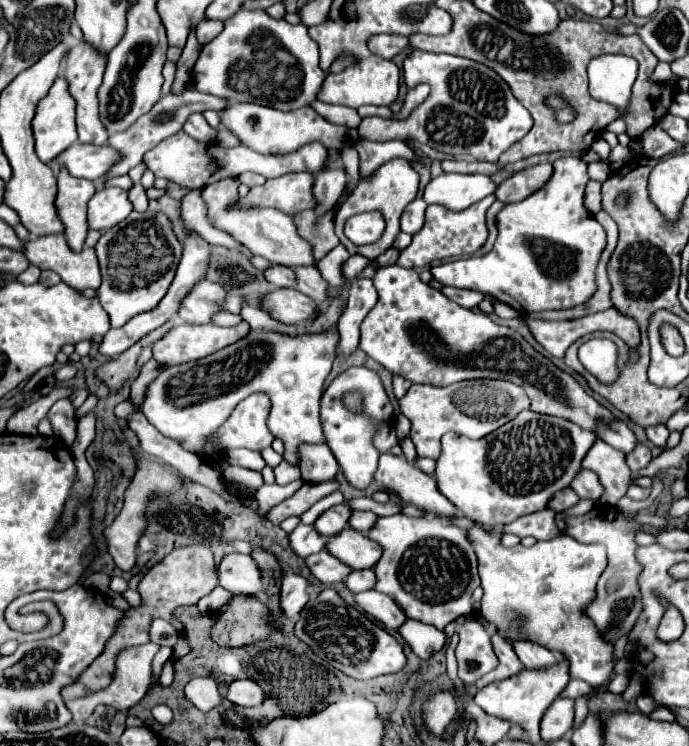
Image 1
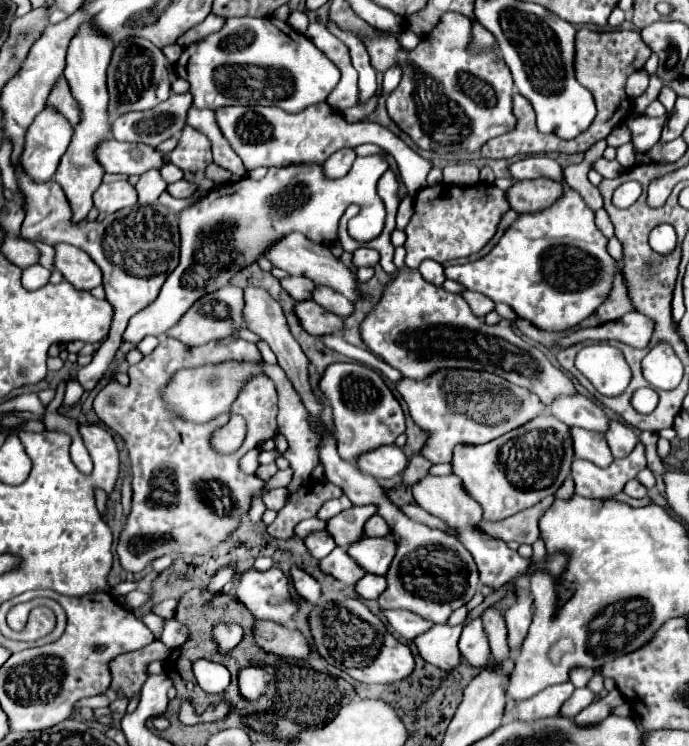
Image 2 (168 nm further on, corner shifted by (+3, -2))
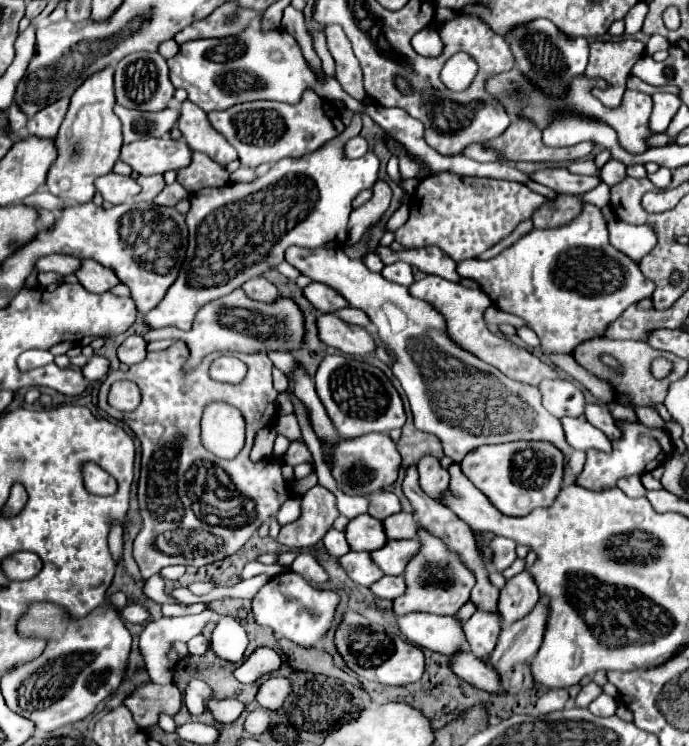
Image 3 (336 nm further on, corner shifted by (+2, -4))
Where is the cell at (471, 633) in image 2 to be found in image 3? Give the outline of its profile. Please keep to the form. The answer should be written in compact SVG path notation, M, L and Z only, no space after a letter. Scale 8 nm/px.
M477 610L463 624L463 630L465 630L471 652L477 658L487 658L495 650L501 628L503 628L503 624L501 624L501 614L499 612Z

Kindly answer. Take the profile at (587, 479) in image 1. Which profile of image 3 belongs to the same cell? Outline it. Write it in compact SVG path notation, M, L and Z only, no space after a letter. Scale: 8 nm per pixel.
M615 420L617 428L621 430L621 438L617 442L611 442L613 450L611 454L599 452L599 450L589 450L587 452L587 462L583 472L579 474L577 484L583 488L609 488L615 486L619 478L631 476L631 474L643 474L655 466L665 464L673 456L673 442L665 430L659 428L649 428L645 424L637 422L623 422Z

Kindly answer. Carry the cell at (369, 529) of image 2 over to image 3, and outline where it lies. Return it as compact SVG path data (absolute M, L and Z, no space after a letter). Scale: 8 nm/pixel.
M397 512L389 516L383 524L385 524L385 534L389 536L389 540L415 538L419 532L419 522L415 520L415 514L411 512Z

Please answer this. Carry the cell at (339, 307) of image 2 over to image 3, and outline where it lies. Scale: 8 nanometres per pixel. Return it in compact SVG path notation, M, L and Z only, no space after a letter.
M343 308L341 312L337 312L337 316L341 318L341 320L345 320L345 322L349 322L349 324L357 324L357 326L369 326L369 318L365 316L365 312L361 312L361 310L357 310L357 308Z

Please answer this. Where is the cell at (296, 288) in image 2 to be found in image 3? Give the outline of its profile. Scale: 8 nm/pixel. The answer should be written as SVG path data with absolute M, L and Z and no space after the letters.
M321 282L309 284L303 292L305 292L305 296L309 298L309 302L317 308L317 312L329 314L329 312L337 312L337 310L349 306L347 300L345 300L337 290L329 288L329 286L321 284Z

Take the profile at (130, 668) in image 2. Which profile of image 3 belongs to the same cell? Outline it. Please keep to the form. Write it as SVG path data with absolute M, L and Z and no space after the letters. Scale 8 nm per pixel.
M145 684L125 700L125 706L133 712L135 722L145 730L155 726L161 714L175 716L182 703L183 696L177 686L157 684Z

